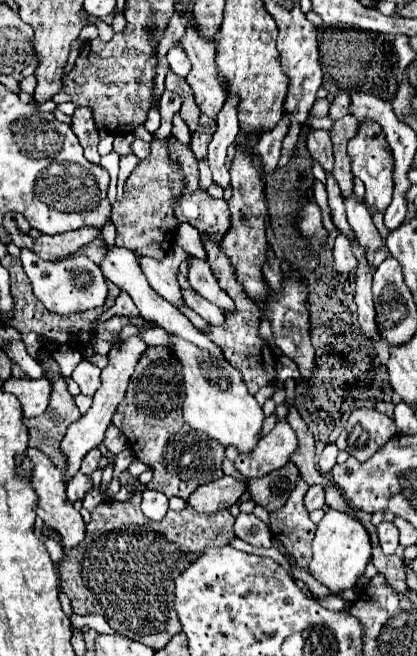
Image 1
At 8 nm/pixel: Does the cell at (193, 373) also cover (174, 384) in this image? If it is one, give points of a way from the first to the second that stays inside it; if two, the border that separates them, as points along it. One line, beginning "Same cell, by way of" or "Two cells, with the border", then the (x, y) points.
Two cells, with the border (169, 345), (173, 355), (176, 355), (176, 358), (183, 364), (185, 400), (182, 413), (184, 420), (191, 426), (191, 429), (200, 433)

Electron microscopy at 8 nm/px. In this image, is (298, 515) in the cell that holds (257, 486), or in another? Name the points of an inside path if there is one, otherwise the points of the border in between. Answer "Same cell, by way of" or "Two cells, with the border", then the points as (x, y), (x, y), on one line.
Two cells, with the border (270, 513), (279, 510), (282, 506), (284, 506), (286, 500), (288, 500), (288, 498), (290, 497), (290, 494), (298, 485), (298, 482), (302, 481)

